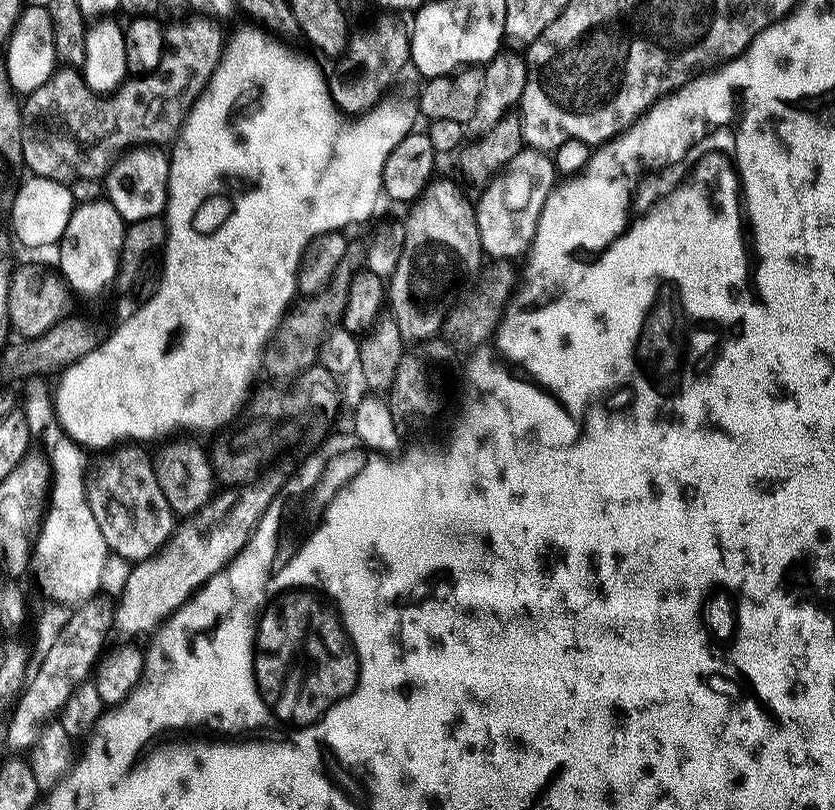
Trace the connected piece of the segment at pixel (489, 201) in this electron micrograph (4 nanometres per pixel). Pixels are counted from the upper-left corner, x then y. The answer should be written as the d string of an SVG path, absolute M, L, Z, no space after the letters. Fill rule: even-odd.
M523 147L505 168L500 169L483 185L480 201L475 201L476 221L480 246L492 258L523 257L532 247L536 223L542 214L542 206L558 183L558 171L553 157L539 148Z

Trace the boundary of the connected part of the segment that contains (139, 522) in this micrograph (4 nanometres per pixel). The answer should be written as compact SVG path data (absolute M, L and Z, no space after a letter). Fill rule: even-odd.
M124 442L101 451L86 472L90 510L102 530L108 551L115 555L117 552L129 562L139 562L154 555L172 537L174 527L174 513L158 486L153 457L140 448L143 447Z

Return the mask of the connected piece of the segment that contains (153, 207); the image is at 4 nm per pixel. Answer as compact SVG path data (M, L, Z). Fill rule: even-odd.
M133 146L112 161L111 168L103 177L102 184L106 189L106 199L118 210L126 222L160 216L168 207L168 161L169 153L160 146Z

